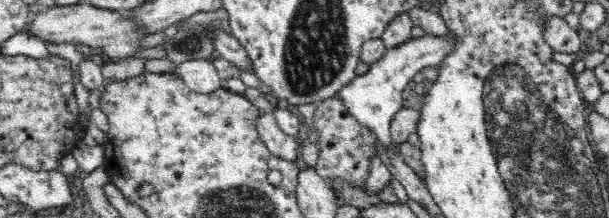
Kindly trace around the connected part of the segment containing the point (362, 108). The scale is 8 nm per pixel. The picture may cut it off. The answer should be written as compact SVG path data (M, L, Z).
M451 32L444 36L425 34L420 38L410 38L396 48L388 49L384 56L369 66L367 73L356 75L346 86L340 88L332 97L340 99L348 113L360 123L370 129L384 146L395 146L390 137L390 122L392 117L406 103L402 99L402 90L407 88L413 76L427 66L440 66L443 60L452 54L457 45L457 38Z

